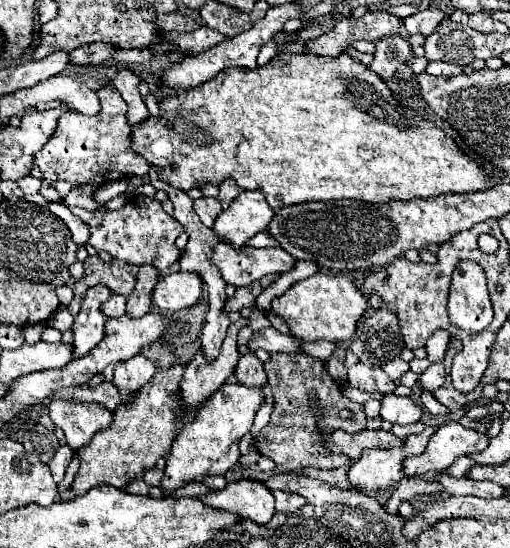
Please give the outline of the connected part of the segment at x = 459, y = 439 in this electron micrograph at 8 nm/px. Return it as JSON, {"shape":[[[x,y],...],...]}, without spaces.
{"shape":[[[448,422],[438,428],[438,432],[430,438],[426,452],[414,458],[406,458],[404,472],[408,476],[424,474],[430,470],[446,470],[458,456],[482,452],[490,444],[488,432],[478,432],[472,428],[464,428],[458,422]]]}

